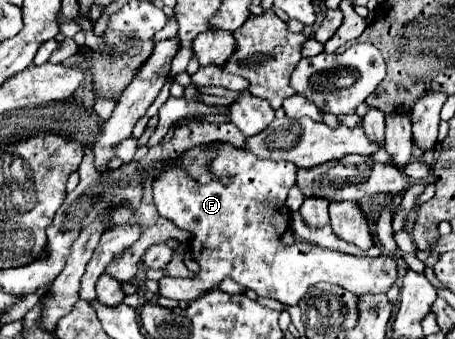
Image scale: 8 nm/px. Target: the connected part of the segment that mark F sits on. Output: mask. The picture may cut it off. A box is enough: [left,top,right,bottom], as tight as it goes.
[153,141,397,305]

